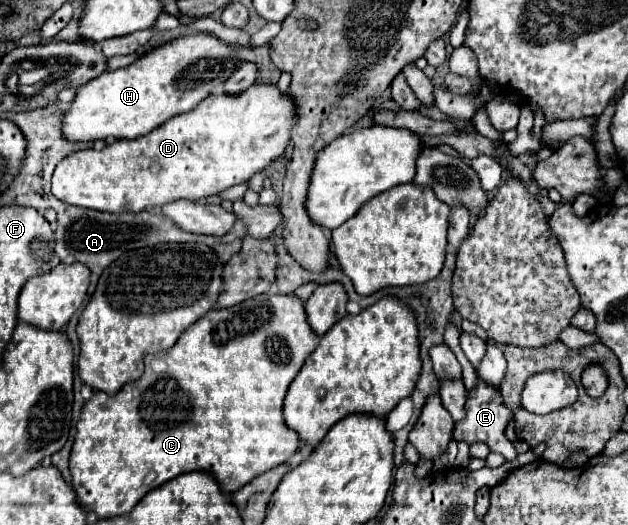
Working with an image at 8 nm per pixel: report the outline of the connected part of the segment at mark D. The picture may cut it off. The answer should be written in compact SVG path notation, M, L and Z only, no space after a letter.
M253 84L239 96L211 94L207 100L203 100L203 104L199 104L199 108L171 118L167 124L161 124L147 136L135 140L117 140L99 152L93 148L77 150L63 158L53 174L53 196L73 206L111 214L141 212L175 200L197 202L211 194L219 194L225 188L247 182L255 172L265 170L271 162L275 162L291 140L295 118L295 104L273 84Z

